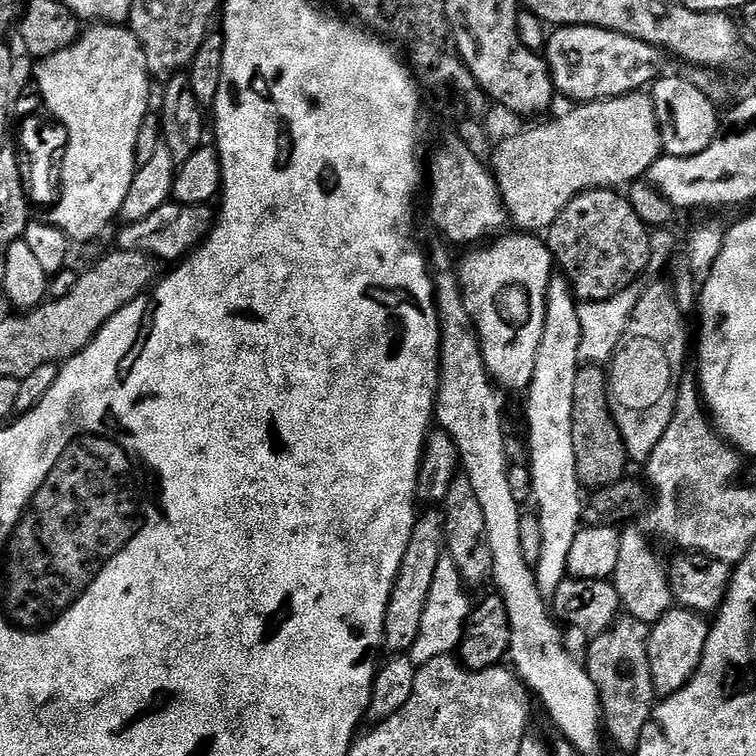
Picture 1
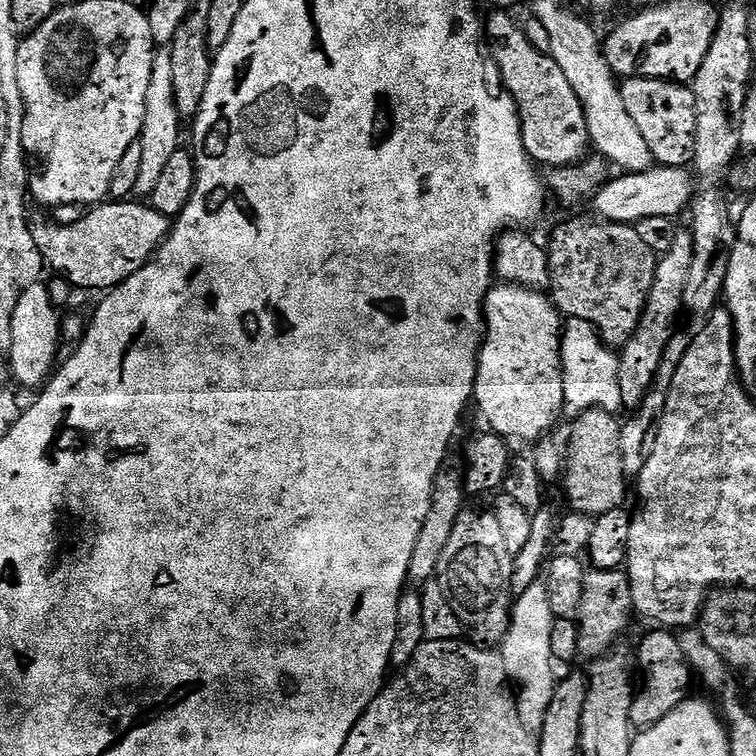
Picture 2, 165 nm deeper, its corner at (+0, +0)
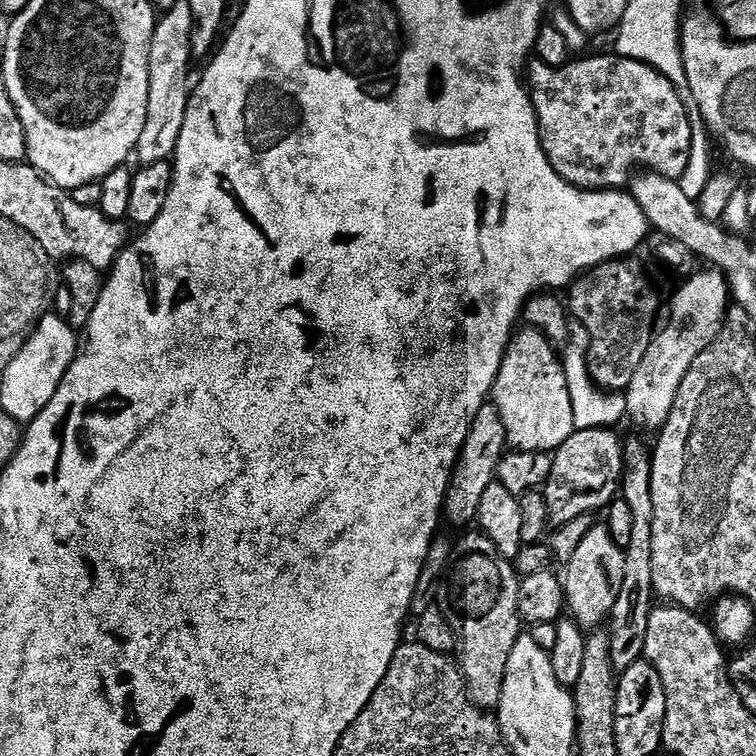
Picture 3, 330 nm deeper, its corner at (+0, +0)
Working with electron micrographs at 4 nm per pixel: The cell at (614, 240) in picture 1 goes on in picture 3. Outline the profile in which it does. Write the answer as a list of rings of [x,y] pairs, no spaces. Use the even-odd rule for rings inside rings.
[[[636,258],[607,260],[572,281],[566,292],[566,307],[571,319],[589,331],[588,370],[593,383],[605,392],[623,393],[630,386],[630,378],[634,378],[634,370],[638,370],[646,350],[650,350],[650,342],[657,327],[656,315],[660,312],[660,296],[647,270]]]

